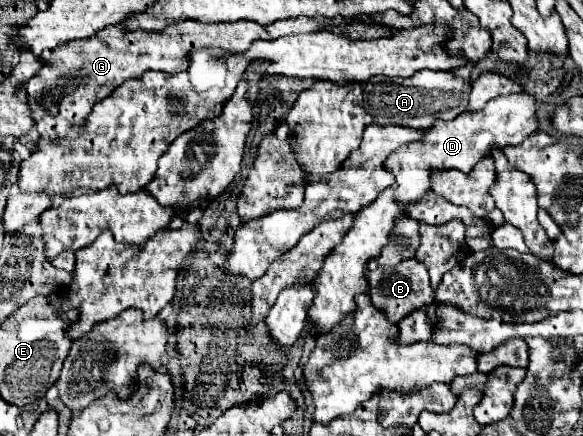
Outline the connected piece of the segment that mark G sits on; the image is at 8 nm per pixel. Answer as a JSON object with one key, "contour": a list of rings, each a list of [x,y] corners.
{"contour":[[[287,18],[277,20],[269,26],[259,26],[249,20],[239,20],[233,24],[203,24],[195,20],[185,20],[167,26],[165,30],[135,30],[135,32],[123,32],[121,24],[107,26],[105,30],[99,30],[99,38],[103,38],[103,46],[95,42],[95,36],[83,38],[83,40],[71,40],[51,50],[49,60],[43,64],[43,70],[35,74],[35,78],[27,80],[23,84],[23,90],[27,90],[29,96],[29,108],[35,124],[39,124],[39,134],[51,138],[51,130],[59,126],[59,120],[55,114],[59,114],[59,106],[67,106],[67,98],[71,98],[71,86],[79,90],[83,86],[83,94],[91,98],[91,106],[99,102],[99,90],[103,90],[103,98],[107,98],[115,88],[119,88],[129,78],[139,78],[147,70],[159,70],[167,74],[177,74],[187,70],[187,54],[193,48],[223,48],[227,52],[247,52],[251,42],[255,40],[275,40],[289,34],[305,34],[305,32],[317,32],[327,30],[333,26],[339,26],[341,18]]]}

